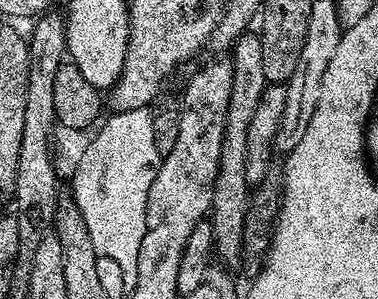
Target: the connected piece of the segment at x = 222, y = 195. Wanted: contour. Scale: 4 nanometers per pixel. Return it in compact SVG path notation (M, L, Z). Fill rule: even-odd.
M248 31L240 37L230 55L232 66L232 90L230 103L226 107L224 120L224 142L220 148L220 166L214 179L214 195L210 220L216 236L216 253L225 266L233 267L241 264L242 231L246 223L250 186L246 179L246 139L250 136L250 122L254 119L254 111L258 111L258 99L262 99L262 91L269 84L266 71L262 71L262 43L255 32Z

